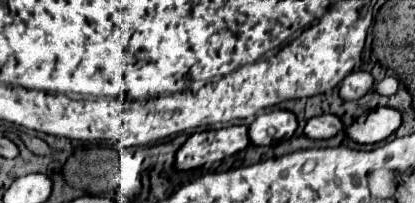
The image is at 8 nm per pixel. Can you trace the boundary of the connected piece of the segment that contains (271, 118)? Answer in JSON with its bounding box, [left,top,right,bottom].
[249,110,297,146]

